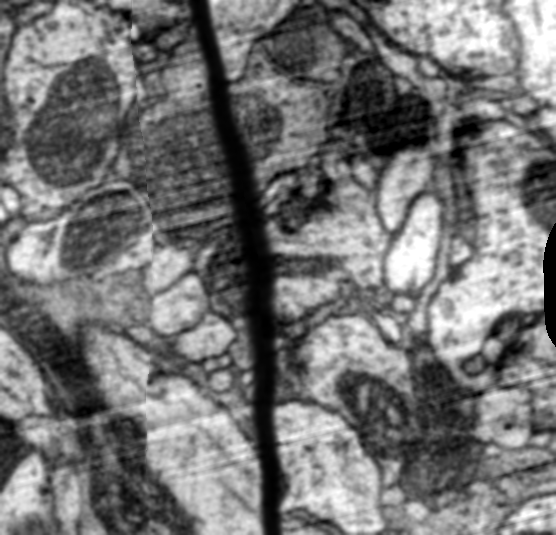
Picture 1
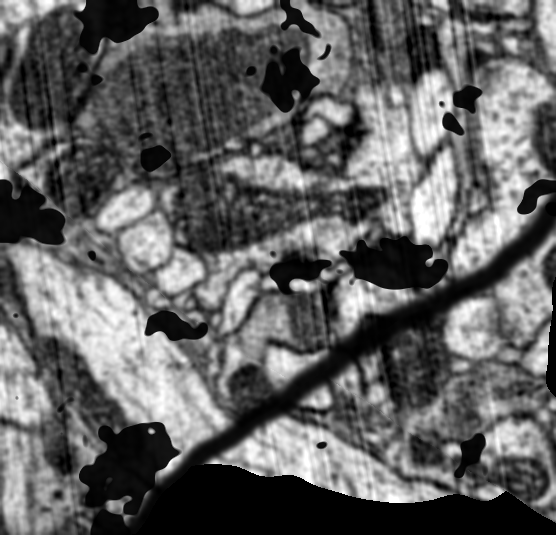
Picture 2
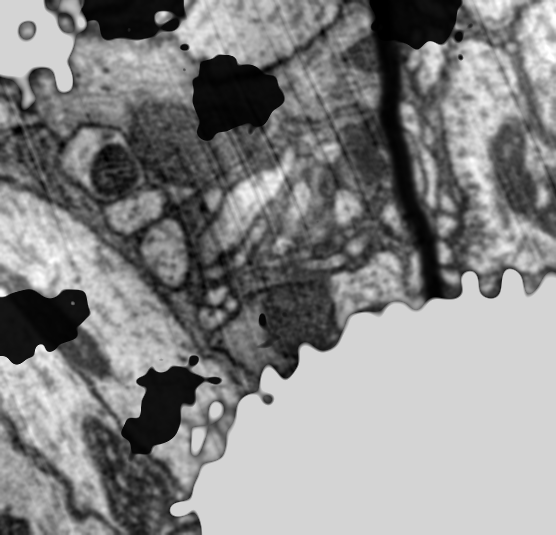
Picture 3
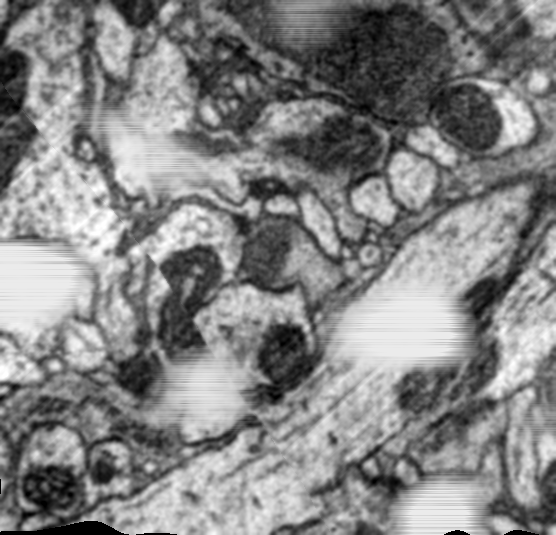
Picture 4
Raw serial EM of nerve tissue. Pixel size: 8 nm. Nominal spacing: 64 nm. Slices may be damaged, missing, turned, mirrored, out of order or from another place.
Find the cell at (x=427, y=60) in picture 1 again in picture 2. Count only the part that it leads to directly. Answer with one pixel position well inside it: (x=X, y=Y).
(x=442, y=1)

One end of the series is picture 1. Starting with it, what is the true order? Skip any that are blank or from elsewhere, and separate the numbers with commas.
1, 2, 4, 3

